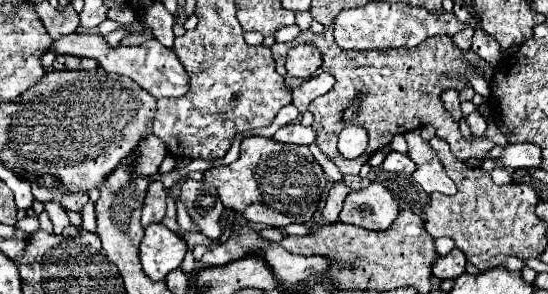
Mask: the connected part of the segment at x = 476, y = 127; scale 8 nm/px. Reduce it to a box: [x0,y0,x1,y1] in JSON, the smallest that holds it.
[467,111,487,137]

